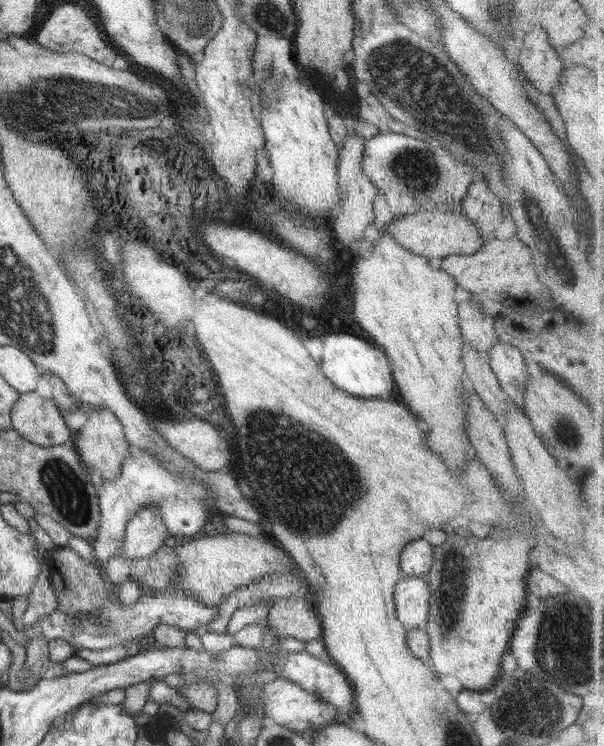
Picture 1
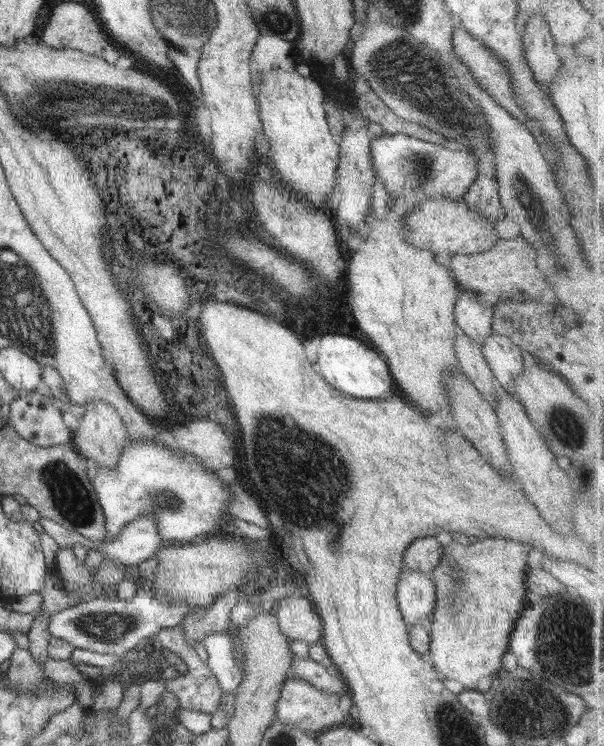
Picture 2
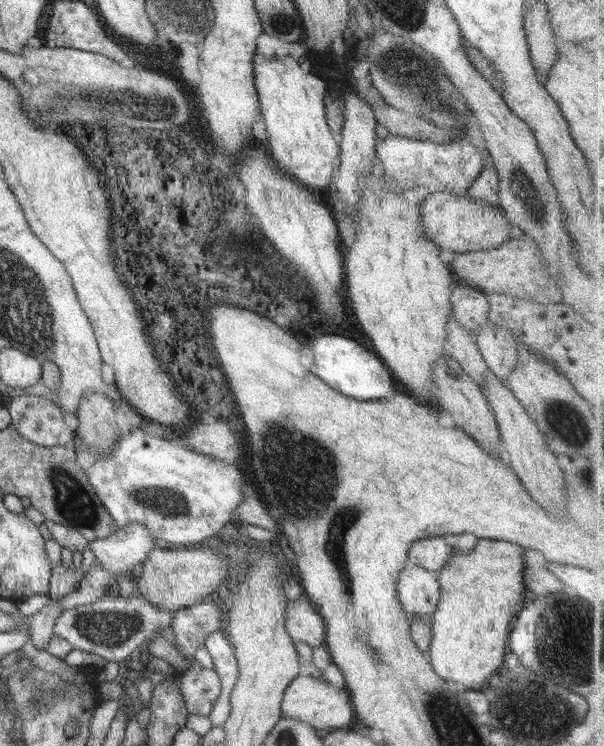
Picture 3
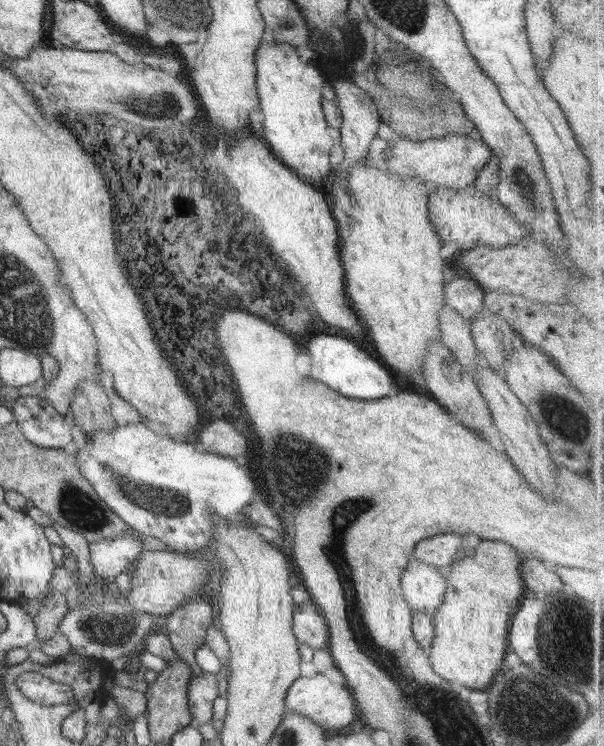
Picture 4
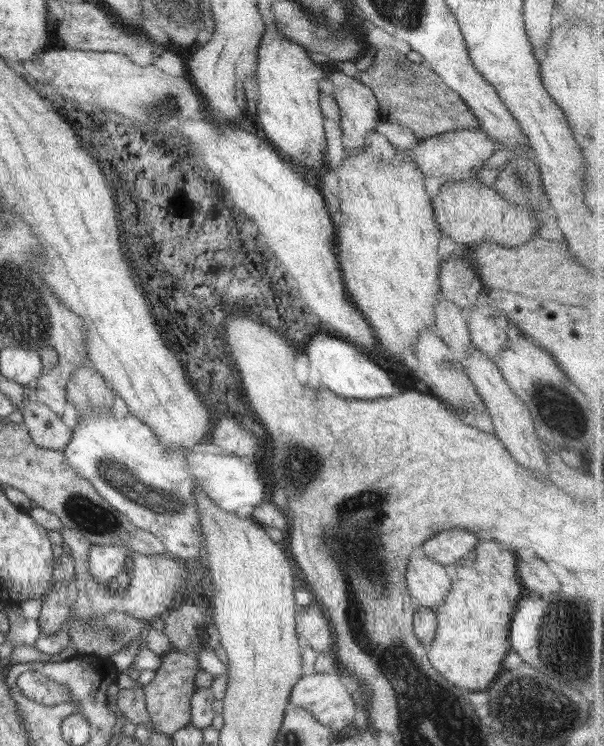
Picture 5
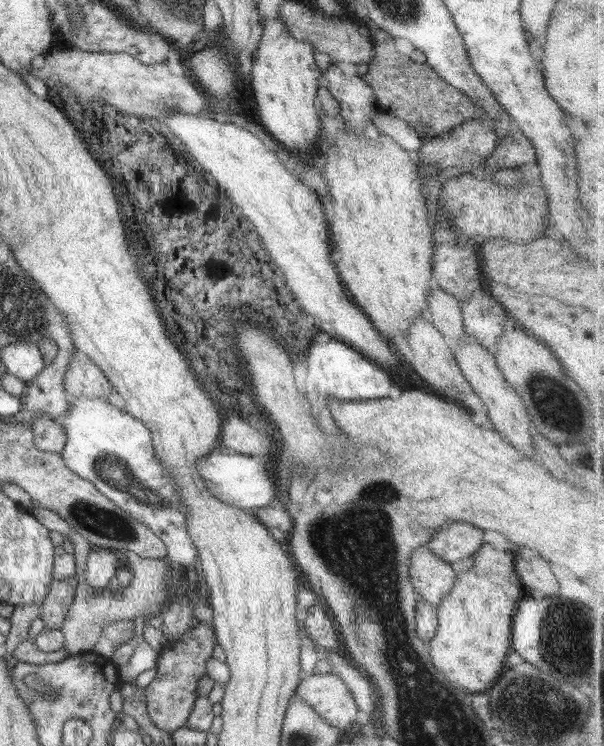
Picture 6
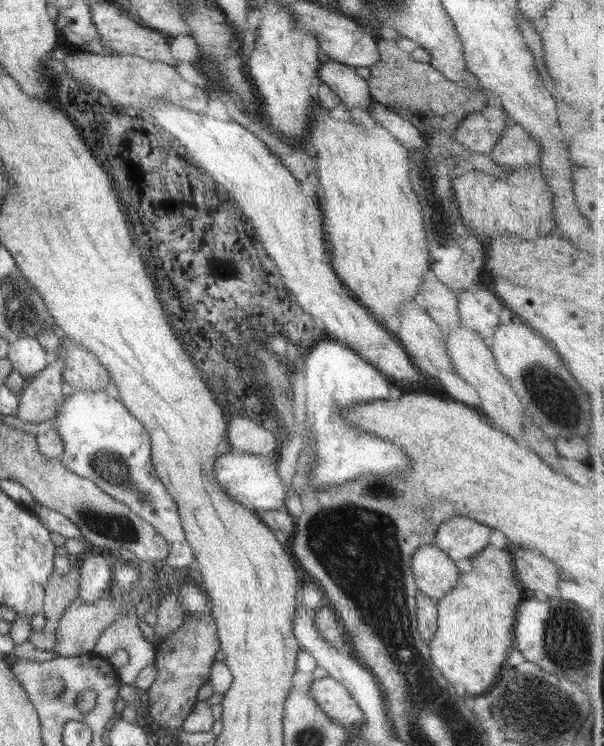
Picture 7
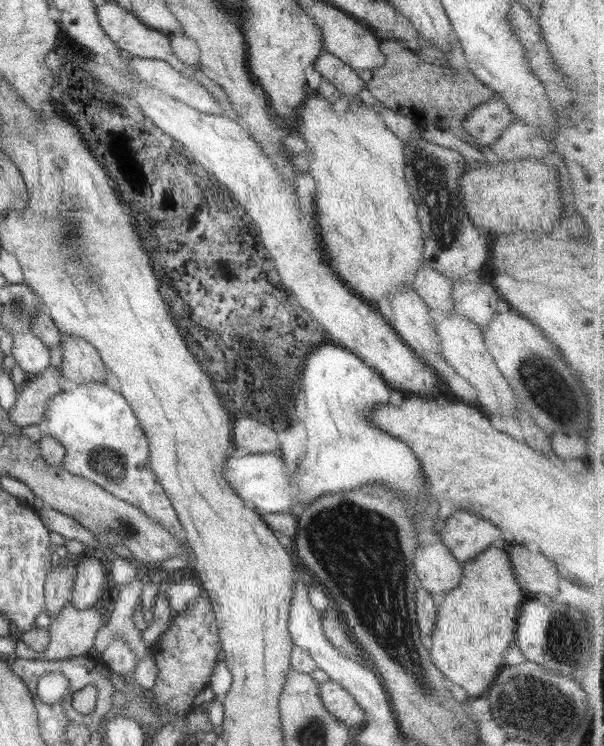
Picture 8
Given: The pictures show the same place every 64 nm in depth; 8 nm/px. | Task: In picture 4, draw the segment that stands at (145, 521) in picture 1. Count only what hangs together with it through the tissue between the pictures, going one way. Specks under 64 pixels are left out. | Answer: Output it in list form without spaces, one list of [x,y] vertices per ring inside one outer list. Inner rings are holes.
[[[130,530],[120,538],[90,542],[90,560],[95,574],[107,583],[120,573],[130,572],[138,555],[144,551],[140,546],[140,535],[138,530]]]

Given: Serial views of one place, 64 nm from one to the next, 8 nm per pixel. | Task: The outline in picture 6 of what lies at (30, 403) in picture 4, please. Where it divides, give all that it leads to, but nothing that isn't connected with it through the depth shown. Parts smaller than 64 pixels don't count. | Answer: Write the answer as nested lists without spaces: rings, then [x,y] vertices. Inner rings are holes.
[[[38,414],[30,419],[33,424],[35,445],[43,452],[61,455],[68,438],[66,438],[64,428],[59,420],[48,416],[48,414]]]

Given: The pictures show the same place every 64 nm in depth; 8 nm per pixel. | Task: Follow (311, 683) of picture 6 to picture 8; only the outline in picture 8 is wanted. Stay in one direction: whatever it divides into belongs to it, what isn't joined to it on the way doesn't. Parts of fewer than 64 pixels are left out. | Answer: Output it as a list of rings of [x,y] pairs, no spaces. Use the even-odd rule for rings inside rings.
[[[332,680],[320,682],[318,695],[320,695],[322,705],[326,707],[326,710],[347,727],[356,726],[356,724],[366,721],[367,714],[341,684]]]

